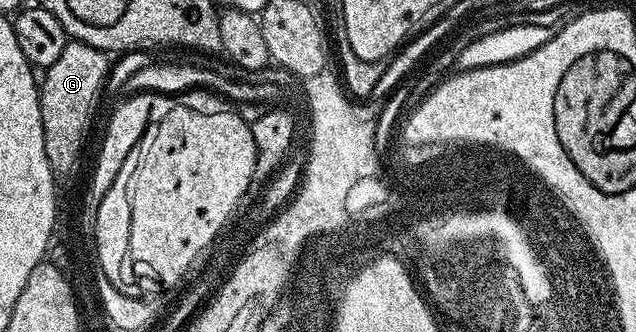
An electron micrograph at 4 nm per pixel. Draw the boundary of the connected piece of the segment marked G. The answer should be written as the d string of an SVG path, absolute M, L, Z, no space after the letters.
M68 41L61 57L45 68L39 83L41 129L45 137L45 157L49 157L51 172L57 177L67 175L79 159L83 134L91 127L91 114L99 103L103 82L107 79L108 52L88 43Z

